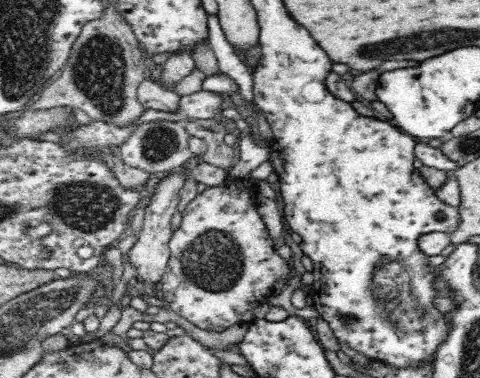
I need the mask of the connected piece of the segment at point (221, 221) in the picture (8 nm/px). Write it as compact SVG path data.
M228 175L222 185L206 187L197 193L181 213L180 226L171 235L170 259L156 288L174 312L200 329L222 332L233 325L248 325L255 318L254 309L267 301L274 285L283 281L287 286L291 279L290 266L276 251L274 238L256 209L256 198L250 184L240 187L238 181Z

